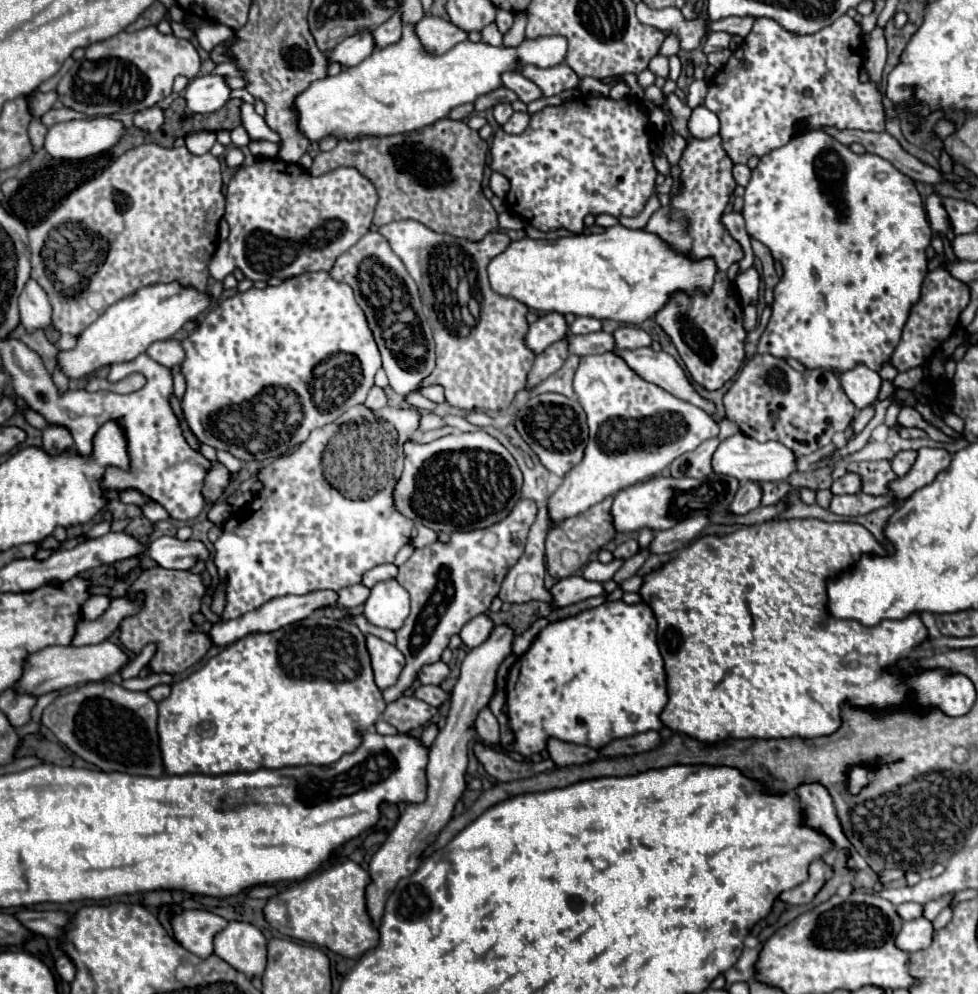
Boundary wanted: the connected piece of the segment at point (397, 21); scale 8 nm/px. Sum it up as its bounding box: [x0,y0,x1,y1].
[374,13,402,49]

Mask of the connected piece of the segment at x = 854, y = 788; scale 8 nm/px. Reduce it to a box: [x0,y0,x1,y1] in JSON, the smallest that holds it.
[850,761,880,793]

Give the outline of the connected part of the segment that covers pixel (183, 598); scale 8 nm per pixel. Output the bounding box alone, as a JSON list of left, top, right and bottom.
[120,569,212,675]

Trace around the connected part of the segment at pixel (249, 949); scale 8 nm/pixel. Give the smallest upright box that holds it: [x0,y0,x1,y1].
[214,921,266,977]

